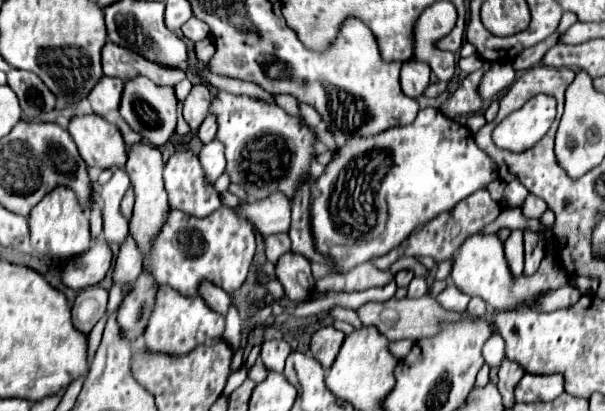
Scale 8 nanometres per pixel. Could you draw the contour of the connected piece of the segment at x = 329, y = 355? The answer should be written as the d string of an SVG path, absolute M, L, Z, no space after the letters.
M326 326L314 332L312 342L310 342L310 352L322 364L324 370L330 370L332 362L336 360L336 354L340 352L342 342L344 342L344 332L332 326Z

